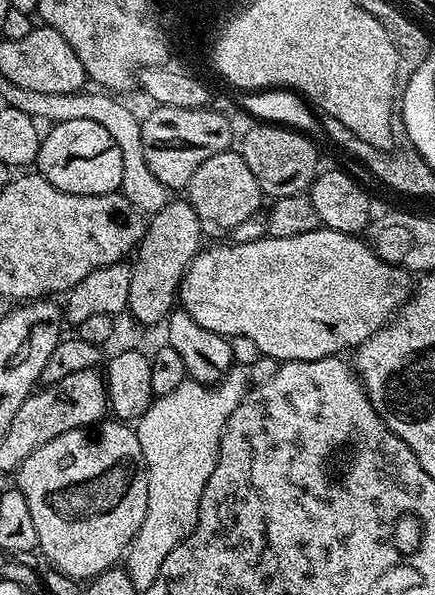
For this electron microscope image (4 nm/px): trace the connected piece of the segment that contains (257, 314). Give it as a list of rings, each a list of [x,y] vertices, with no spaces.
[[[320,228],[292,238],[264,236],[252,242],[228,241],[226,243],[227,246],[219,245],[223,244],[211,244],[209,248],[207,246],[200,249],[192,262],[188,264],[177,293],[178,305],[186,314],[193,316],[193,320],[197,320],[197,324],[201,324],[201,328],[209,328],[209,332],[222,334],[228,340],[233,338],[253,340],[253,344],[257,344],[260,355],[275,357],[280,364],[300,362],[301,360],[334,358],[342,355],[344,353],[342,350],[347,350],[347,352],[354,351],[355,347],[361,345],[365,340],[369,340],[369,336],[373,336],[382,326],[387,325],[398,314],[399,309],[407,303],[407,299],[410,298],[413,289],[412,275],[403,266],[395,266],[392,262],[381,260],[381,256],[377,256],[362,237],[354,234],[342,234],[336,230]]]

